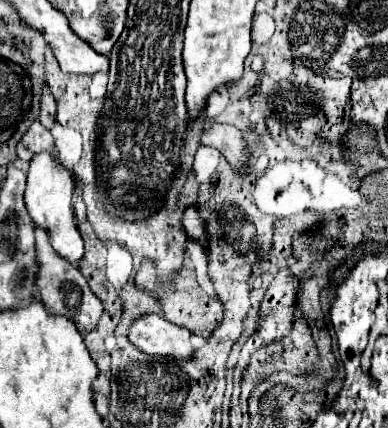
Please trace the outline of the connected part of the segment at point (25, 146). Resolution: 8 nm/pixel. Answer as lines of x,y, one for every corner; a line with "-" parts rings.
36,120
28,128
28,132
22,136
22,140
16,144
16,154
20,160
30,162
30,158
42,150
54,150
56,152
56,146
54,146
52,134

